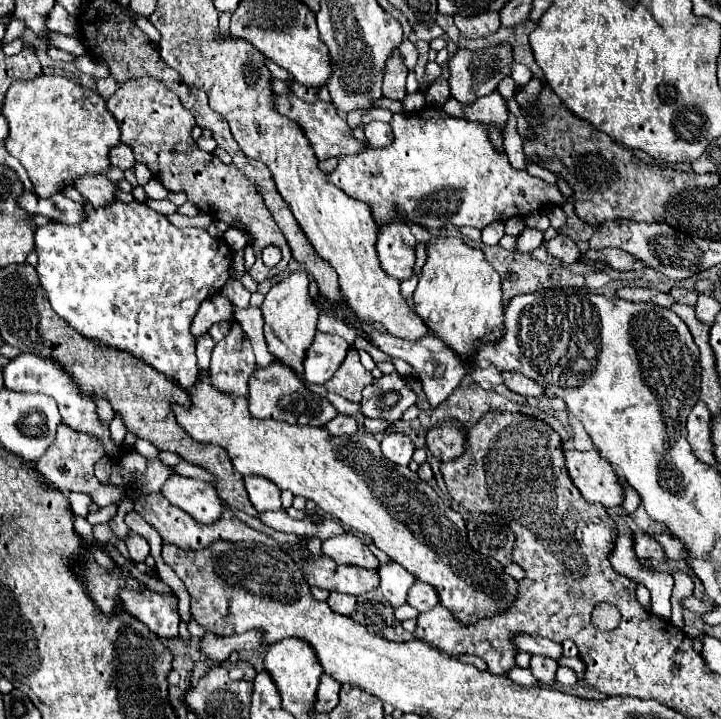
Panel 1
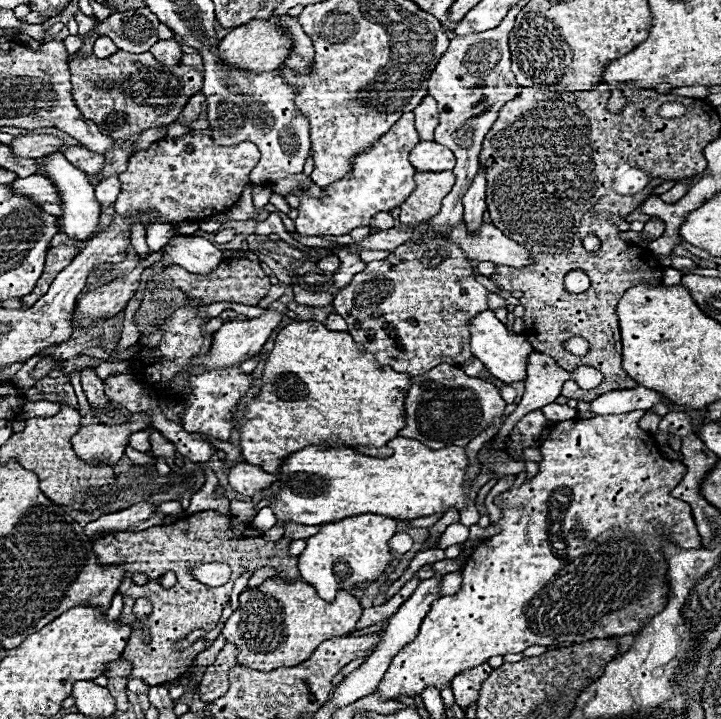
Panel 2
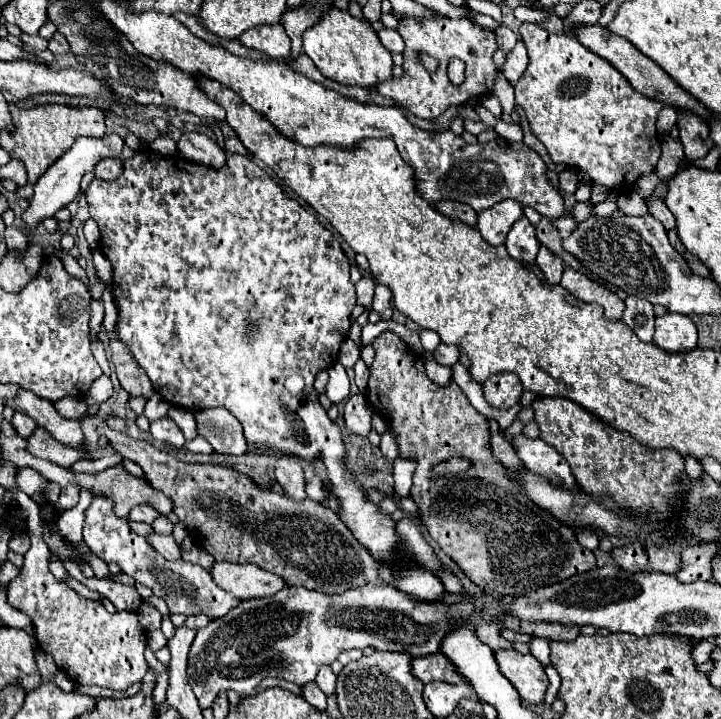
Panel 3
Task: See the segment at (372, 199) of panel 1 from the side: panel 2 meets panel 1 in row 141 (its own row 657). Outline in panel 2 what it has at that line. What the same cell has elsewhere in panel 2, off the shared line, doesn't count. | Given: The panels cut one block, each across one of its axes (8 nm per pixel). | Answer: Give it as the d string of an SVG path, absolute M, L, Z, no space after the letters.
M634 410L634 412L618 414L618 416L594 416L594 418L584 420L572 419L554 425L554 430L550 432L548 440L542 442L542 446L538 448L540 454L542 454L542 460L538 462L538 466L540 466L538 474L530 480L524 480L520 486L498 494L496 506L500 508L502 516L500 516L500 520L492 522L492 526L498 526L500 532L496 536L484 540L470 554L470 558L466 560L466 564L462 568L462 586L460 586L460 590L452 596L442 596L442 598L434 600L430 612L422 620L418 636L410 644L406 644L392 658L392 662L390 662L382 682L378 686L378 694L384 700L394 700L394 698L400 698L400 696L420 694L428 686L436 686L438 690L442 690L444 686L448 686L452 682L452 678L456 674L460 674L468 668L474 668L478 664L484 664L492 656L506 656L506 654L524 652L532 644L538 644L538 646L552 646L552 644L562 644L562 642L576 644L576 642L586 642L586 640L594 640L594 638L616 638L616 636L632 634L632 632L638 632L642 628L642 624L646 624L650 620L650 616L654 616L656 612L660 612L664 608L670 588L664 580L664 576L666 576L664 562L666 560L660 554L660 548L664 544L662 544L658 528L662 524L666 528L664 534L670 536L672 544L678 544L680 548L698 548L700 546L700 536L698 536L690 506L672 496L672 490L678 486L678 482L686 474L686 466L680 464L680 462L672 462L672 460L662 458L662 454L656 448L656 442L652 438L652 434L638 426L638 422L644 414L646 414L644 410L640 410L640 412Z

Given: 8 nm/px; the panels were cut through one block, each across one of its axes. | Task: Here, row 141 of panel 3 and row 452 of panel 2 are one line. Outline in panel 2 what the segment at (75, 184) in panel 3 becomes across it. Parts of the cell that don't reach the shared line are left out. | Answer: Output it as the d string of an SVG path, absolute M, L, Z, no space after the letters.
M134 412L124 424L116 426L106 426L106 424L82 426L78 434L72 438L72 448L82 460L88 462L100 460L112 466L124 454L130 436L148 426L150 426L148 412Z

